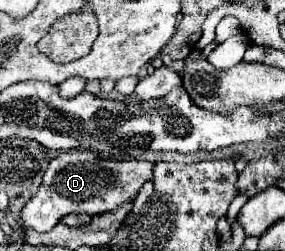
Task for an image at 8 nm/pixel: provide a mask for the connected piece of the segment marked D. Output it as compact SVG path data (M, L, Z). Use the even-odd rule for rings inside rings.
M64 152L58 158L50 160L44 180L26 206L20 212L22 228L32 228L36 232L50 232L62 216L70 212L84 212L88 216L110 212L122 206L128 200L134 200L140 186L152 178L152 162L116 162L116 160L100 160L92 156L92 152Z

